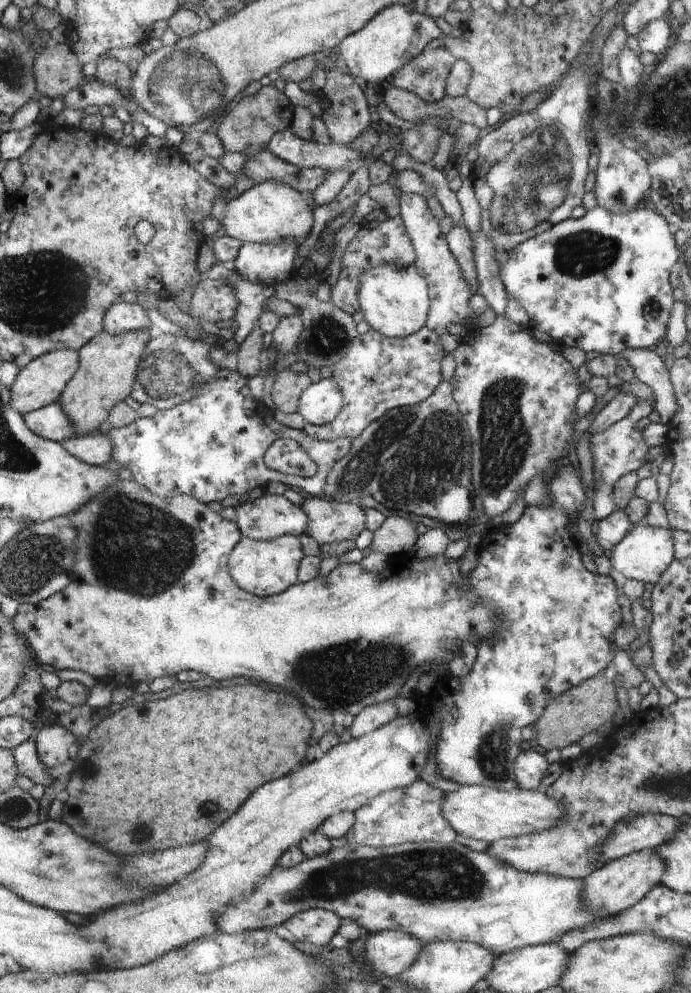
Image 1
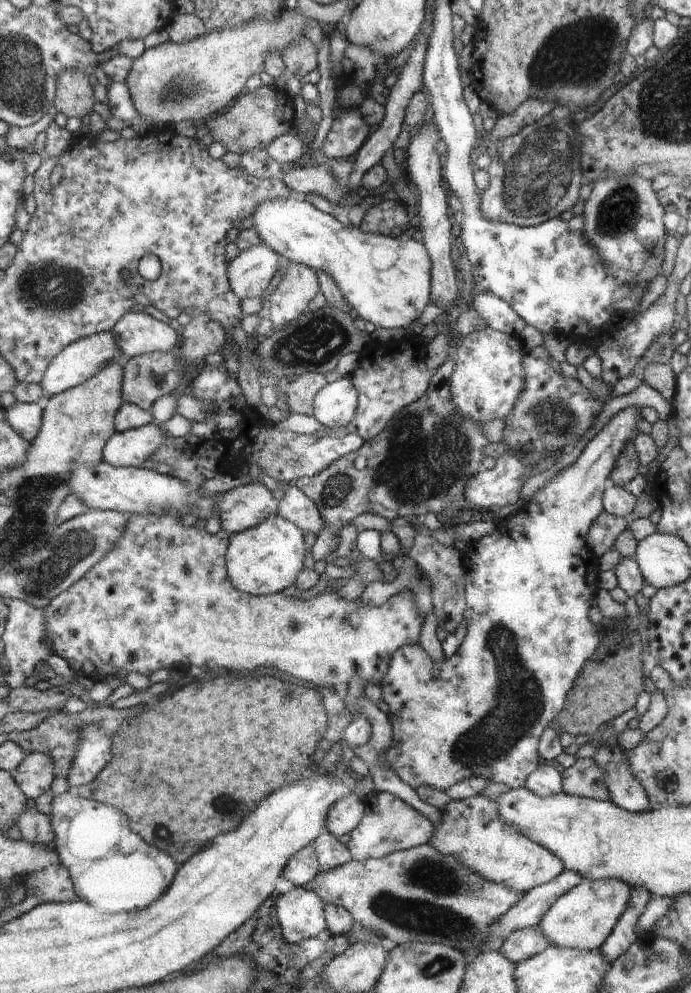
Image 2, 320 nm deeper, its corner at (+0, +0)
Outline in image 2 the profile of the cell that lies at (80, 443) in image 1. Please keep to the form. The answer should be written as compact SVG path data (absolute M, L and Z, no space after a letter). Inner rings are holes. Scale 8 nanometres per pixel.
M152 422L129 431L116 431L105 444L105 461L114 467L140 468L156 452L166 434Z

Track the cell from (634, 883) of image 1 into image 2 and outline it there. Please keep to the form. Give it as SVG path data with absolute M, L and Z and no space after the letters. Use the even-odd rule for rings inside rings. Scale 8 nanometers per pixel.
M582 879L572 891L560 896L549 906L536 928L544 935L549 944L555 947L594 951L600 949L612 934L618 919L629 906L630 898L632 898L632 888L621 880Z

